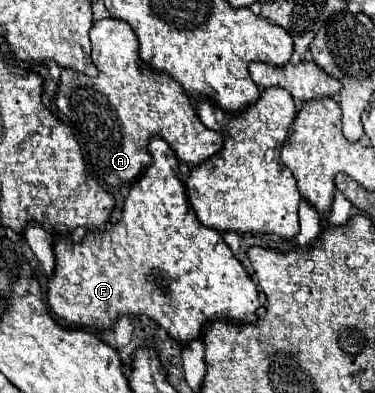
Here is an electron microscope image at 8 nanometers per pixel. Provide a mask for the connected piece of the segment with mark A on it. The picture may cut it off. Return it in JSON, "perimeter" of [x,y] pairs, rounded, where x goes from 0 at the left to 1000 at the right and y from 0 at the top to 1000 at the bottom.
{"perimeter":[[[304,43],[256,53],[240,74],[240,104],[245,104],[245,160],[261,170],[261,191],[229,196],[224,186],[197,176],[165,176],[160,216],[149,237],[149,267],[187,308],[197,344],[213,364],[213,379],[224,389],[229,425],[251,455],[261,455],[288,476],[347,471],[405,415],[389,369],[411,344],[427,344],[437,359],[448,359],[464,389],[512,425],[587,384],[597,364],[597,344],[555,323],[539,323],[507,247],[496,242],[496,232],[480,221],[475,206],[464,211],[464,201],[448,186],[411,181],[389,160],[379,160],[368,140],[368,94],[336,53],[325,59],[320,48]]]}

